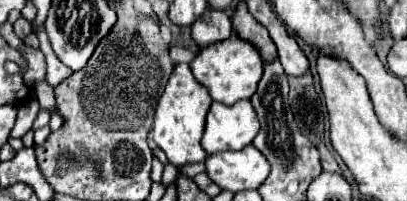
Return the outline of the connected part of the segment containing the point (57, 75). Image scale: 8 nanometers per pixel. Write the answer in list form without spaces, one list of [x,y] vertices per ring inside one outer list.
[[[39,25],[39,29],[37,29],[37,37],[39,37],[39,41],[41,41],[41,51],[45,53],[45,59],[47,59],[47,77],[45,77],[45,81],[47,81],[51,87],[55,87],[57,83],[65,81],[73,71],[71,71],[69,67],[65,67],[65,65],[57,59],[57,55],[53,53],[43,25]]]

